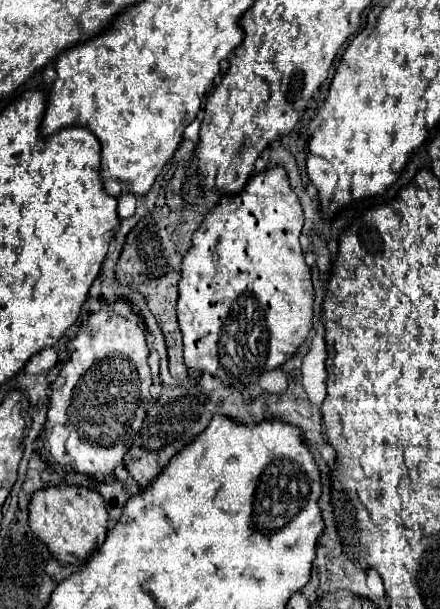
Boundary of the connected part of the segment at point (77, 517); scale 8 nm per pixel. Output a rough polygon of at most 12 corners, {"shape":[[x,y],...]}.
{"shape":[[60,484],[32,494],[28,524],[64,566],[106,538],[96,490]]}

